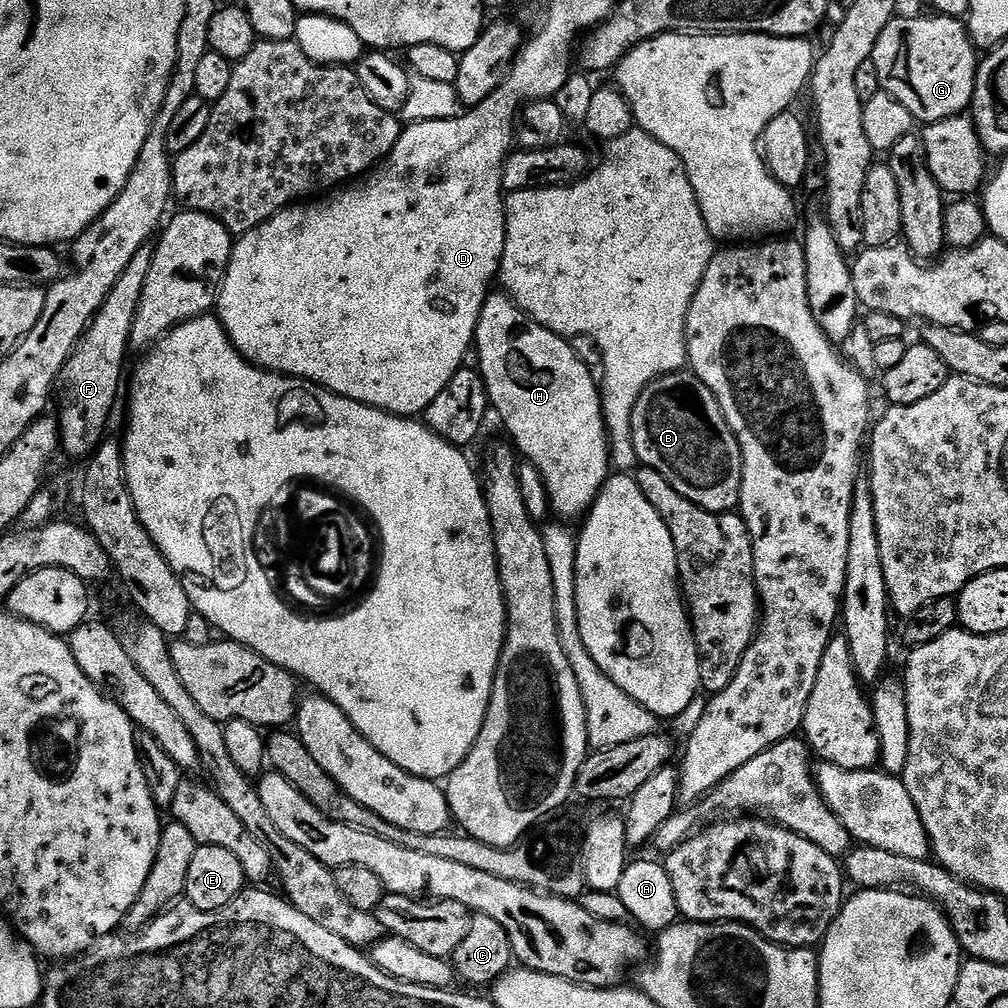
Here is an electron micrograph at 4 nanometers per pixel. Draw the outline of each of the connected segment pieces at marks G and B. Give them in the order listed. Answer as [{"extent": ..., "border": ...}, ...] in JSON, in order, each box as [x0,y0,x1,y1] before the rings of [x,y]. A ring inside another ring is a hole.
[{"extent":[871,15,978,125],"border":[[[897,15],[896,19],[888,23],[886,30],[882,30],[871,58],[878,70],[881,89],[890,93],[898,102],[902,102],[915,121],[924,120],[925,125],[936,124],[939,120],[959,116],[971,109],[978,67],[978,49],[968,34],[967,23],[955,16],[928,15],[932,16]]]},{"extent":[634,370,744,512],"border":[[[691,370],[671,372],[659,376],[640,396],[634,417],[636,459],[643,467],[658,470],[682,498],[694,502],[708,512],[730,512],[740,507],[740,491],[744,481],[744,455],[735,434],[722,414],[718,398]]]}]

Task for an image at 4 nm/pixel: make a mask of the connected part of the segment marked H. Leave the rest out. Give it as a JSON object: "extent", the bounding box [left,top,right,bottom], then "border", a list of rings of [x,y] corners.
{"extent":[474,295,610,522],"border":[[[489,295],[476,327],[474,348],[477,353],[480,351],[478,371],[486,382],[495,415],[497,412],[504,419],[512,435],[515,451],[542,474],[551,511],[572,522],[575,516],[583,517],[596,503],[610,475],[609,426],[605,423],[602,388],[565,337],[533,322],[511,296],[499,295]]]}

